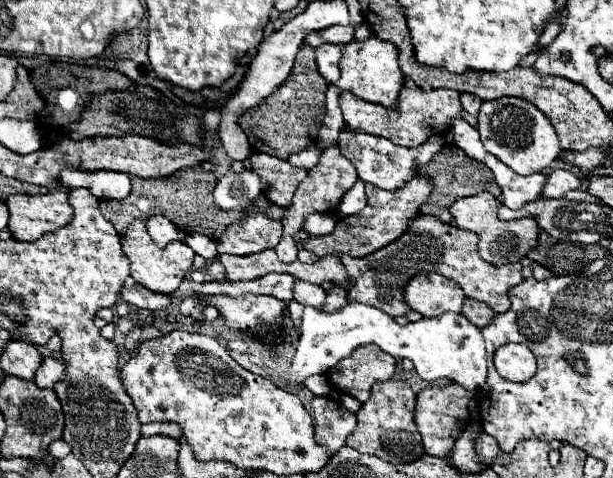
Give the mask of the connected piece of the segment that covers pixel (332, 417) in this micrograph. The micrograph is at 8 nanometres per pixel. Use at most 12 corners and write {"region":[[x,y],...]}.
{"region":[[328,397],[312,401],[314,439],[336,453],[356,415]]}

